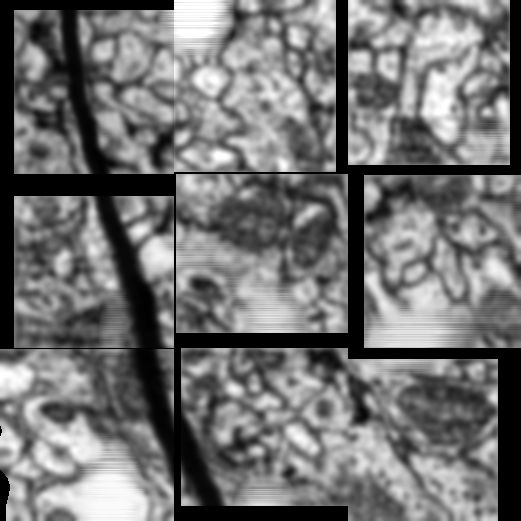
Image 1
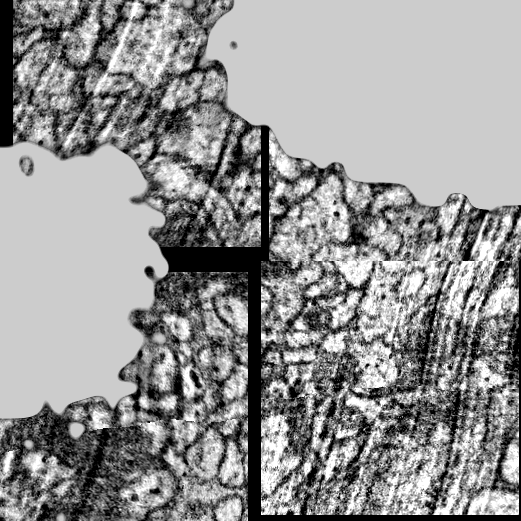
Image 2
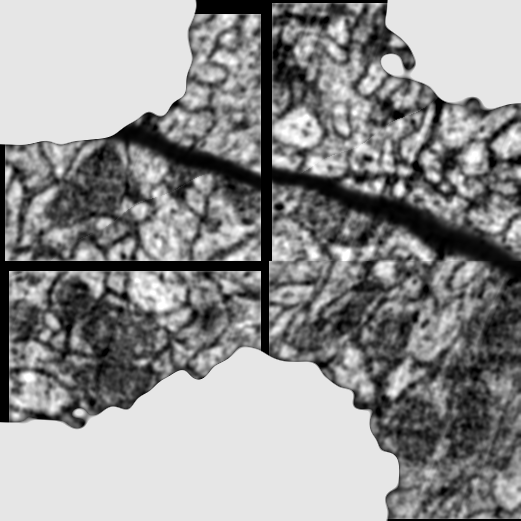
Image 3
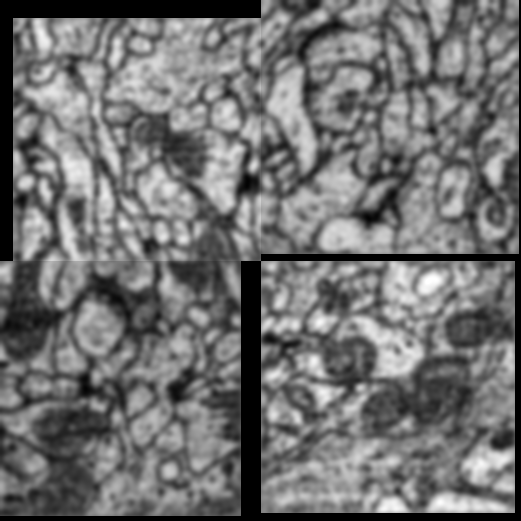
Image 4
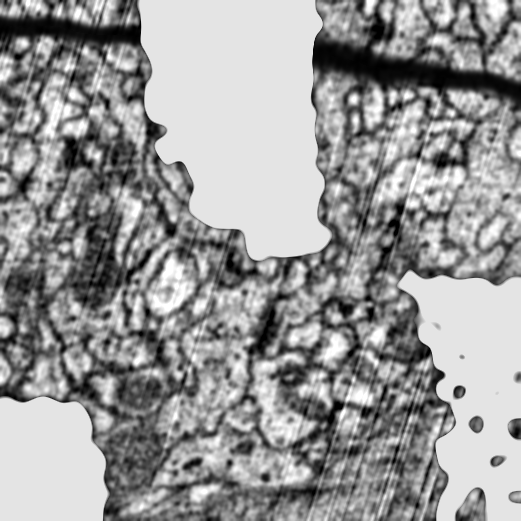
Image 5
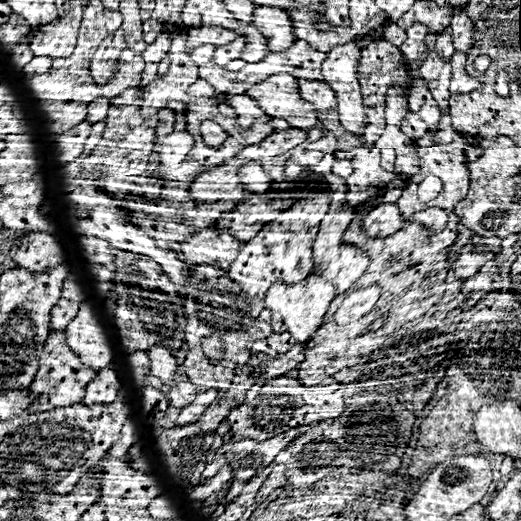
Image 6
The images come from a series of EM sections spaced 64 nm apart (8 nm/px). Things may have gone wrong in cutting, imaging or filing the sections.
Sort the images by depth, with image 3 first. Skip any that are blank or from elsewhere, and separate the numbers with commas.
3, 1, 6, 2, 4, 5

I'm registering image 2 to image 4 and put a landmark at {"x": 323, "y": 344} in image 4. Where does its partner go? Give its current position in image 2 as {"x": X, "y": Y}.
{"x": 313, "y": 358}

